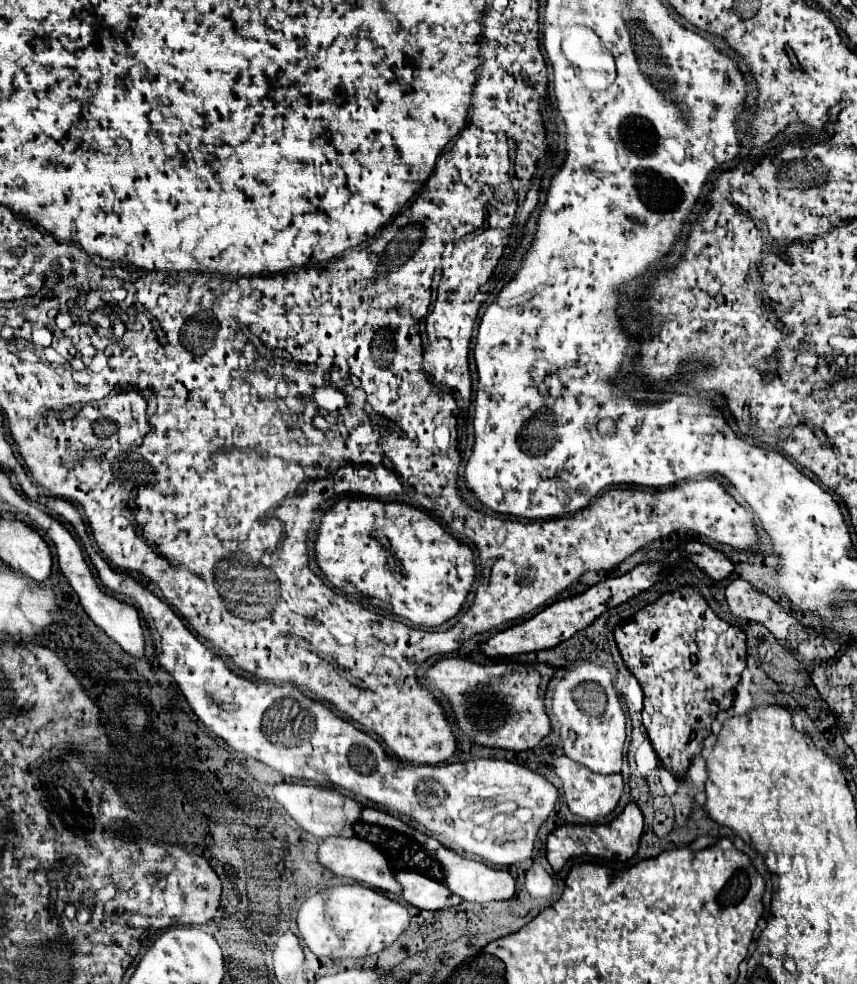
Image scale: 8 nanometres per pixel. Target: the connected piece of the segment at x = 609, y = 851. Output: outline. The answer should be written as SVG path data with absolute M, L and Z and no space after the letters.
M630 802L610 824L564 824L564 826L554 828L548 834L546 858L554 872L560 872L560 868L570 858L576 858L576 856L594 856L594 858L604 858L604 860L618 856L620 860L628 860L638 850L642 828L644 828L642 812L634 802Z

